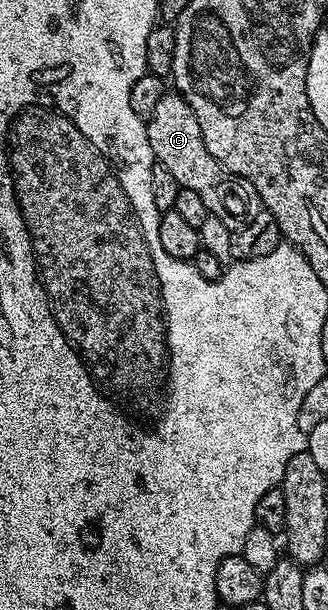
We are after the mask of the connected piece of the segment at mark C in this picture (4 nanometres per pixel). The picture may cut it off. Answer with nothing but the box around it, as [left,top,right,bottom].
[146,93,261,229]

